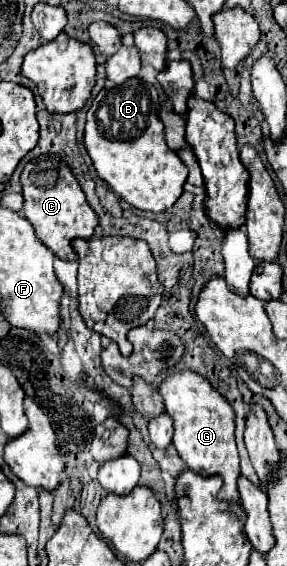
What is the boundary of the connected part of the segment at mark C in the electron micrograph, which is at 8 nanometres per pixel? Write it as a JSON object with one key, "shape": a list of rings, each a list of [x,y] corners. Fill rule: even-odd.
{"shape":[[[51,154],[49,158],[41,160],[31,160],[23,174],[21,174],[21,184],[23,184],[23,196],[25,196],[25,218],[33,224],[37,238],[53,250],[61,260],[77,260],[77,254],[71,246],[73,238],[91,238],[99,218],[93,212],[93,208],[87,204],[87,198],[71,174],[69,166],[65,164],[63,158],[57,154]]]}

